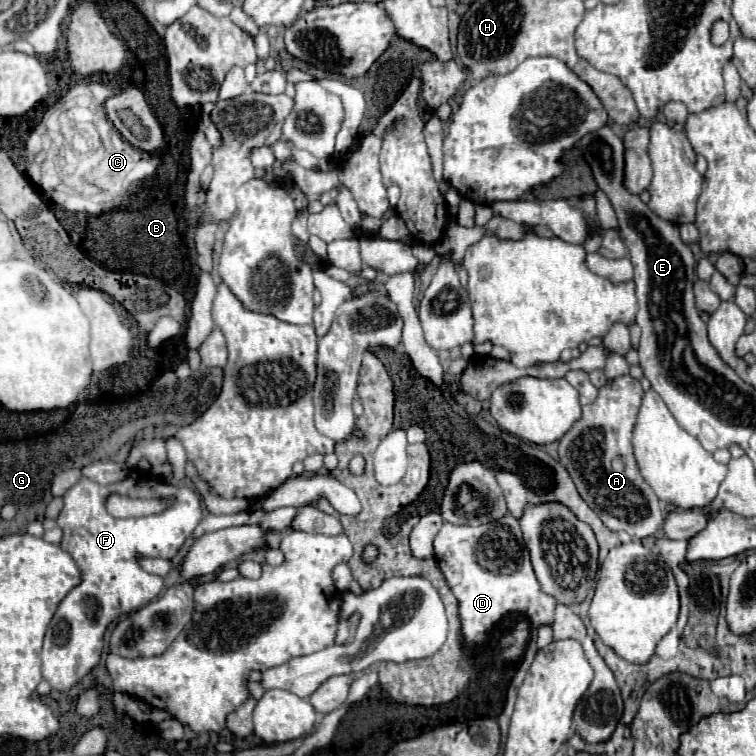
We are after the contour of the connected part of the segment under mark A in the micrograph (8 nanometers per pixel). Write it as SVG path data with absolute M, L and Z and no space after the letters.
M630 375L616 377L616 379L608 381L600 389L598 399L590 405L584 405L582 419L560 439L560 447L558 447L560 461L568 469L570 477L574 479L582 499L598 513L602 523L618 535L620 543L614 547L622 547L622 545L630 545L630 543L642 543L642 539L650 537L650 535L655 537L653 536L654 533L664 525L664 514L665 518L667 515L662 511L660 499L656 497L656 493L652 493L652 487L640 475L634 453L632 453L632 441L630 441L632 439L632 427L636 423L636 415L638 415L638 409L642 403L642 395L644 395L644 389L642 389L640 381L632 379Z

